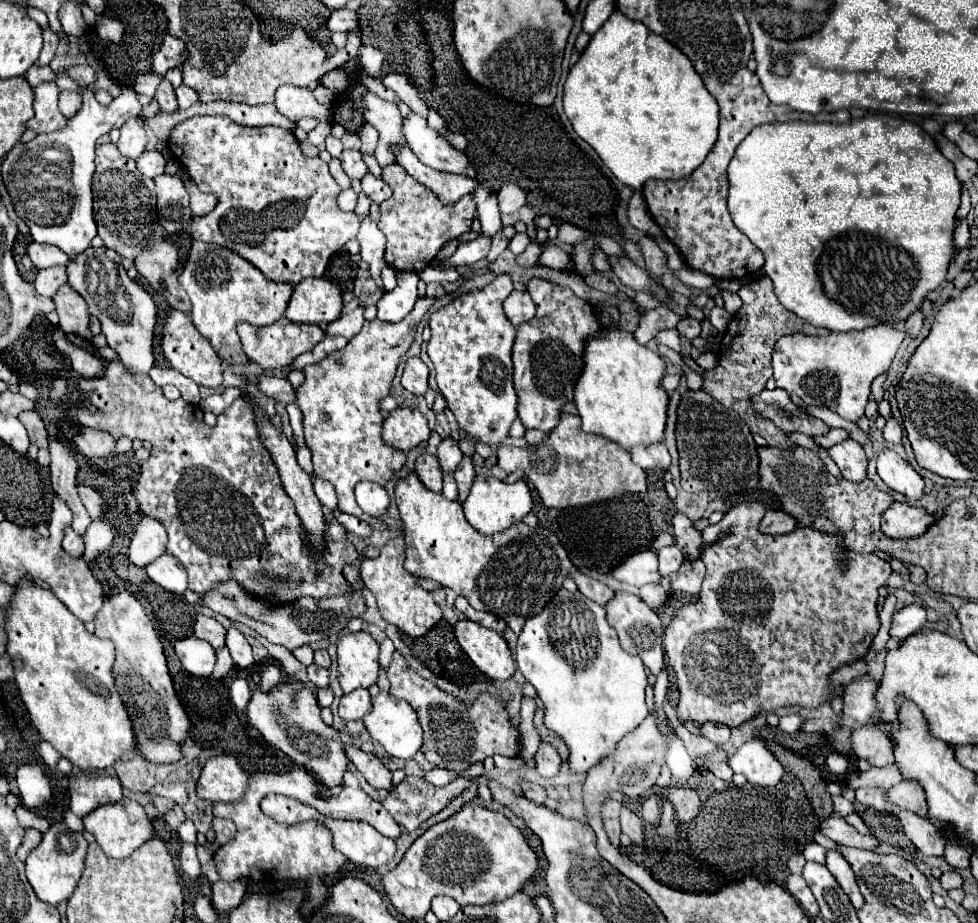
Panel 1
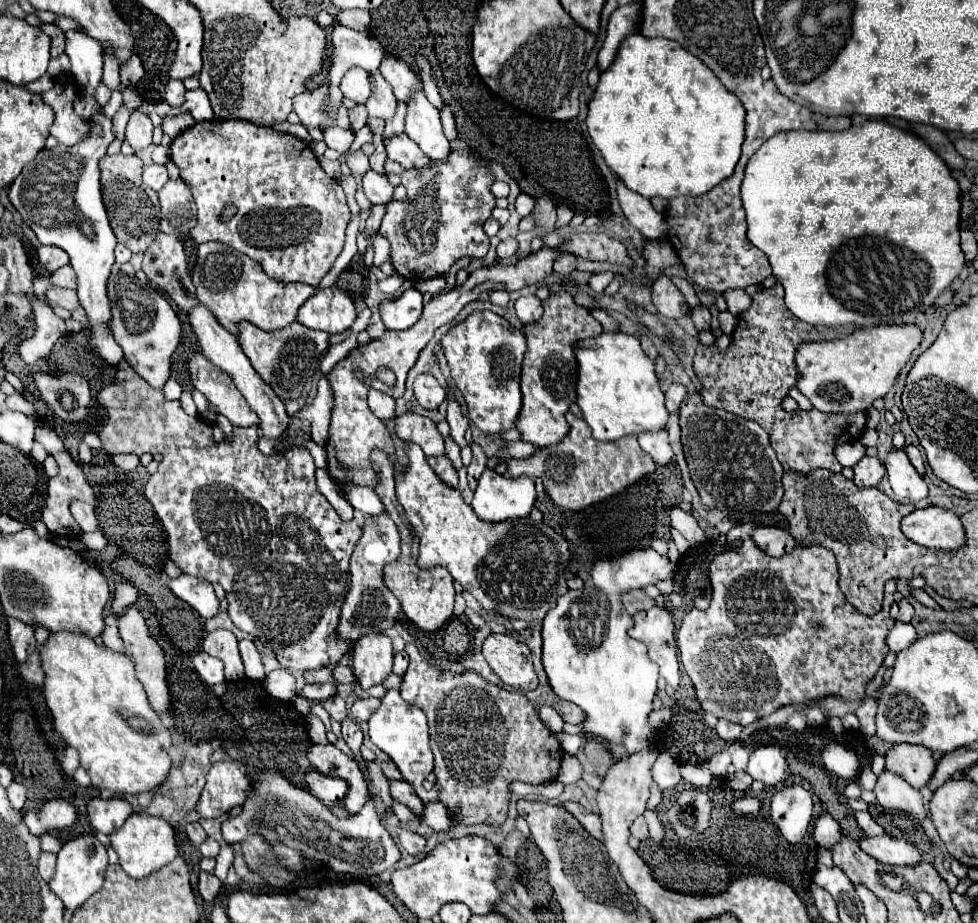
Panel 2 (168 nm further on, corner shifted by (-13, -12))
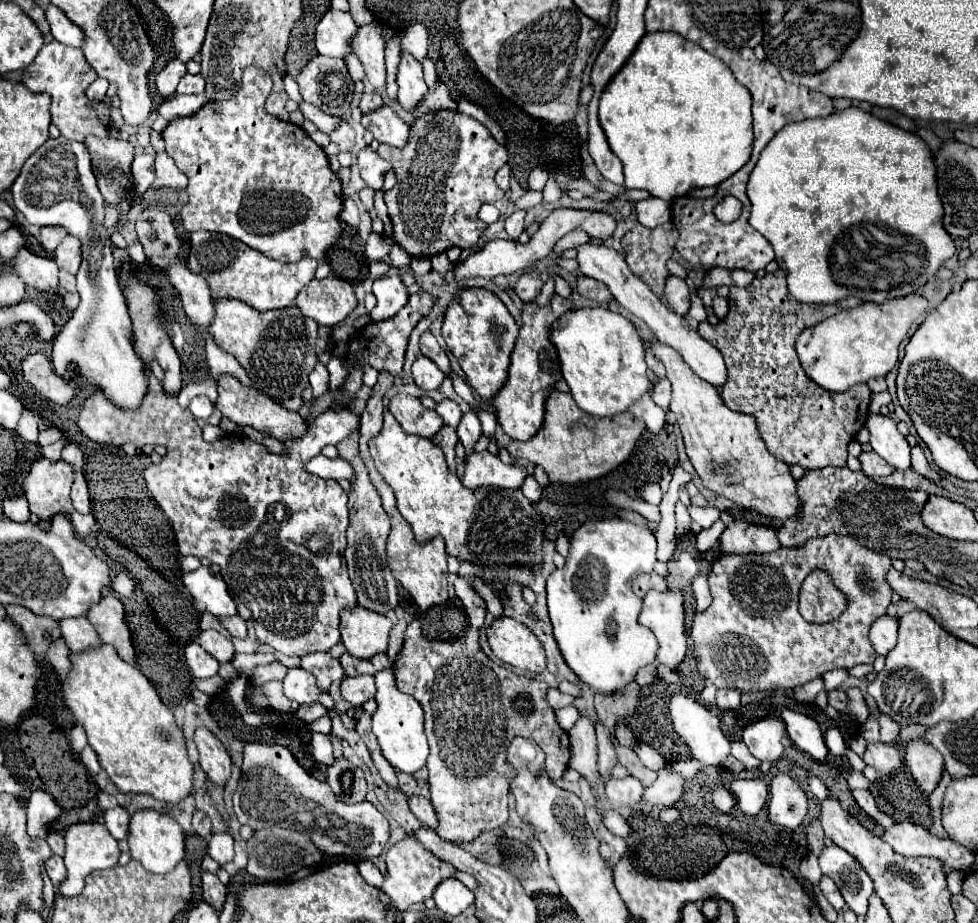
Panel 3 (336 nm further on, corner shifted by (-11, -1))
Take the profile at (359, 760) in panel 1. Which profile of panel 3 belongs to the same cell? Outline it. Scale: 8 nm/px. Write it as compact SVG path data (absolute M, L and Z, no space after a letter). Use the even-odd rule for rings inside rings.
M408 796L408 806L410 806L410 810L412 810L412 814L422 822L422 824L426 824L426 826L430 826L430 828L436 828L436 824L438 824L438 820L436 820L436 816L434 816L434 808L432 808L432 804L430 804L430 800L426 800L424 796Z

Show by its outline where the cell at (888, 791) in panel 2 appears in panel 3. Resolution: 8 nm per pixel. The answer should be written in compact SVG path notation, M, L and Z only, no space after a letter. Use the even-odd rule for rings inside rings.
M868 744L864 752L864 762L872 766L880 776L890 776L902 764L898 748L892 744Z

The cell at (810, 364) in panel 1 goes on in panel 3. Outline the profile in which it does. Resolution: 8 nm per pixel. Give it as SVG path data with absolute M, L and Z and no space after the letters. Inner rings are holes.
M918 294L894 298L884 304L864 302L852 310L838 312L800 334L796 340L800 364L808 378L828 392L844 392L870 378L882 378L894 368L898 346L906 338L912 322L926 316L926 312L928 302Z

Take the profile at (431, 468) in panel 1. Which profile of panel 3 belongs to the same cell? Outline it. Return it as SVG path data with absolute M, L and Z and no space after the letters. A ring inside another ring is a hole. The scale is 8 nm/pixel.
M442 426L442 430L432 438L432 442L444 450L448 468L450 468L452 472L456 472L456 454L454 454L454 446L456 446L456 442L458 442L456 430L450 428L450 426Z

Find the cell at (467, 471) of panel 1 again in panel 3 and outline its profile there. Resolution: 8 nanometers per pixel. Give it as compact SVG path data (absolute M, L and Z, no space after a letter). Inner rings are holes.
M474 410L466 412L462 416L462 422L458 426L458 438L462 440L464 444L464 450L466 450L466 458L472 456L474 452L474 444L478 442L478 438L482 436L482 424L478 420L478 414Z

